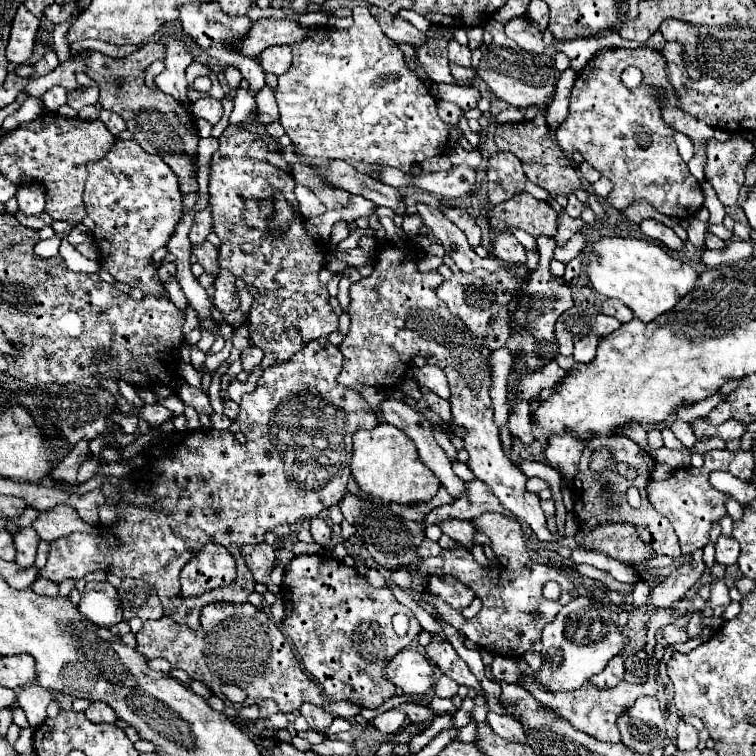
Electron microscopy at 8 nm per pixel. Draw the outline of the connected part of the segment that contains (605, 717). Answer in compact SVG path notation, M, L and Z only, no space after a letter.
M650 657L648 659L646 683L640 683L640 685L630 685L630 683L622 681L616 687L598 689L598 687L594 687L588 681L586 685L582 685L576 691L544 691L534 681L524 681L522 687L526 687L526 691L530 691L530 695L534 695L534 699L538 699L538 703L542 703L544 707L552 709L556 715L560 715L562 719L566 719L574 729L584 731L584 733L588 733L588 735L592 735L594 739L600 739L600 741L620 743L620 731L618 731L616 721L622 715L622 711L628 711L638 697L642 697L642 695L656 695L659 678L658 665L659 661L656 657Z

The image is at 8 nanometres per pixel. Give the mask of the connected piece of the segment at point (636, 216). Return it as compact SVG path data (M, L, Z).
M642 201L632 203L632 205L630 205L630 207L626 207L626 211L622 211L622 213L624 213L630 221L634 221L634 223L640 223L642 219L656 219L656 221L660 221L660 223L668 225L668 227L674 227L674 225L678 223L676 219L666 217L666 215L662 215L662 213L654 211L654 207L646 205L646 203L642 203Z

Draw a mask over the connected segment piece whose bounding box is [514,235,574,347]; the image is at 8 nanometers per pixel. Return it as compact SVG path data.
M540 235L536 239L536 247L538 247L538 255L540 255L540 263L536 267L536 271L530 273L528 281L526 281L526 287L524 287L524 293L520 295L518 299L518 305L516 305L516 321L522 325L522 327L528 327L530 331L534 331L534 337L538 343L542 343L542 347L546 343L550 343L554 339L554 323L556 319L574 305L574 299L572 299L572 291L570 291L570 285L562 279L562 277L554 277L550 273L550 261L552 261L552 255L554 255L554 249L556 249L556 241L552 237L546 237L546 235Z

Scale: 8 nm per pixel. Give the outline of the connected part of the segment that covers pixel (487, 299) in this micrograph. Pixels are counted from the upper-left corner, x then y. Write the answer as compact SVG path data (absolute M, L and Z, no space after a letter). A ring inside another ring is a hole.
M472 271L472 273L456 273L452 279L444 281L438 289L436 295L448 305L448 311L458 317L468 331L476 335L476 339L490 351L500 349L506 339L508 339L508 309L510 309L510 299L514 295L518 281L514 275L508 271L498 271L498 273L484 273L484 271Z

